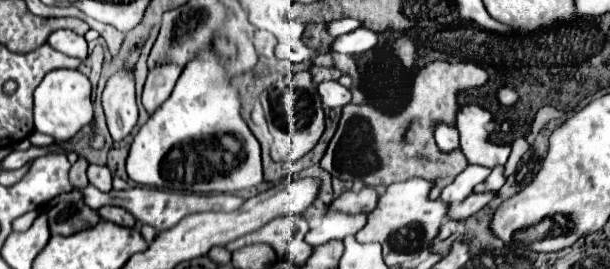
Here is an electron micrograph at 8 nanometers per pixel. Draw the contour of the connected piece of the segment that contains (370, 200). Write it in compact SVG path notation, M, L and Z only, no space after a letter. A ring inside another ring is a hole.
M364 186L360 192L344 192L340 194L330 206L330 208L338 208L338 212L370 212L374 206L376 206L376 200L378 200L378 194L374 188L370 186Z

